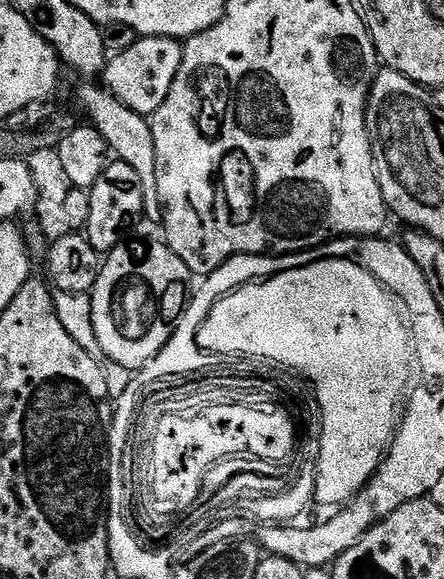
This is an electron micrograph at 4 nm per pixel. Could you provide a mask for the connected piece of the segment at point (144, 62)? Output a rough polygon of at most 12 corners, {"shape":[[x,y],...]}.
{"shape":[[138,38],[103,68],[104,86],[152,117],[179,73],[182,44]]}

